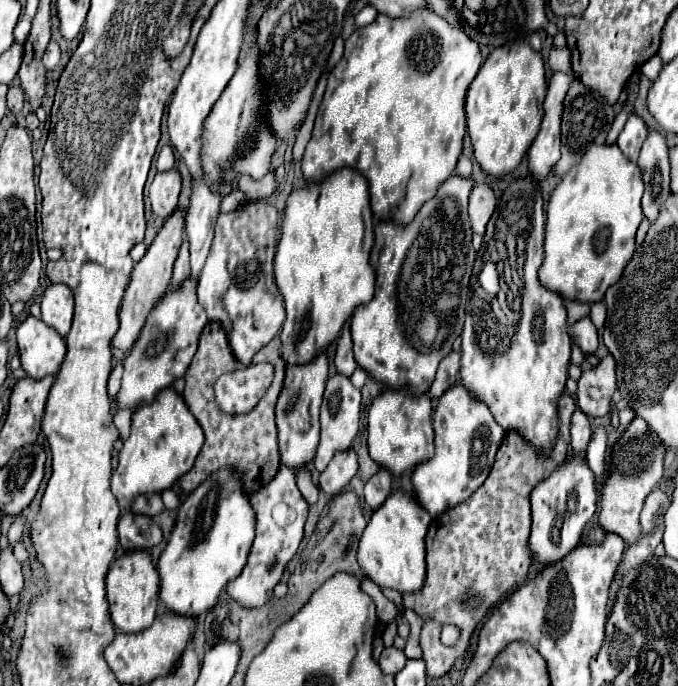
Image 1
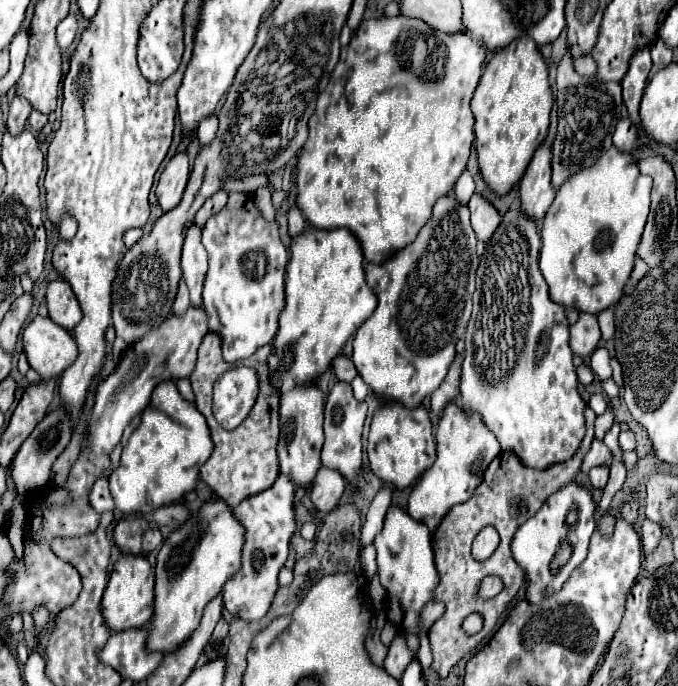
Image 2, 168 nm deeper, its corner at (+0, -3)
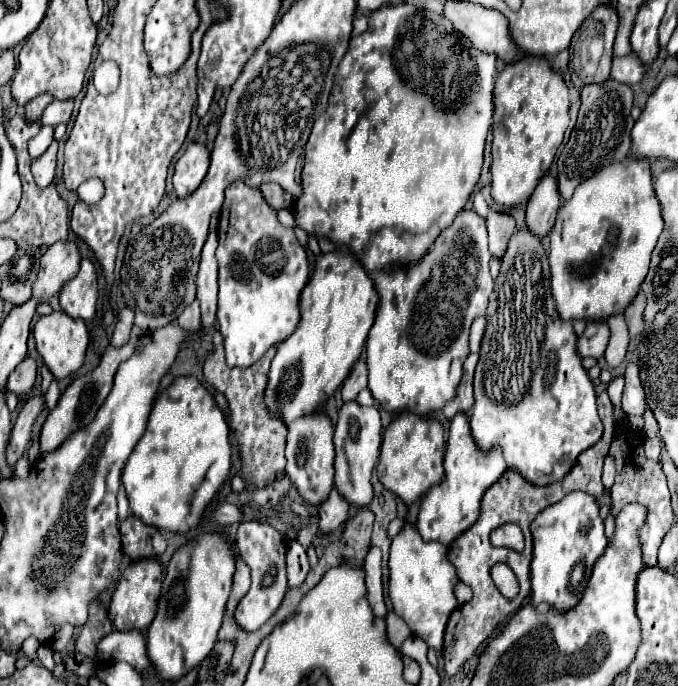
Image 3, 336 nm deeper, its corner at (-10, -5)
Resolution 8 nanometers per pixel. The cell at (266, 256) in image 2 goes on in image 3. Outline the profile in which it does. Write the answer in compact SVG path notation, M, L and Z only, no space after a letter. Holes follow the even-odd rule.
M242 180L232 182L226 190L226 202L220 210L218 242L218 328L224 336L226 362L232 368L248 368L258 362L270 346L280 344L296 330L300 322L300 294L310 278L308 254L298 244L294 230L278 222L278 212L266 202L260 188L246 186Z

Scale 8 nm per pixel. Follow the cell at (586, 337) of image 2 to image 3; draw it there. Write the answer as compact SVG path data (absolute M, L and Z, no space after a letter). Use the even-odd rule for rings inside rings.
M606 320L588 322L584 334L578 338L578 344L576 344L578 354L582 358L586 358L586 356L602 358L604 350L606 350L606 344L608 344L608 338L610 338L610 330L608 330Z

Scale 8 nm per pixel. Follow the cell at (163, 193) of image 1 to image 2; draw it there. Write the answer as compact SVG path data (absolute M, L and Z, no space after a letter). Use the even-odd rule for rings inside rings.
M178 152L164 168L164 172L160 174L158 186L156 186L156 198L158 204L162 206L164 212L172 210L178 206L182 192L186 188L190 176L190 166L188 166L188 156L186 152Z

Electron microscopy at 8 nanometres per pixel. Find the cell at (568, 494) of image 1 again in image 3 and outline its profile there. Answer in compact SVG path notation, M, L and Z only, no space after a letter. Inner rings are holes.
M570 492L564 500L548 506L532 522L534 556L530 564L534 606L548 604L554 612L566 612L574 608L590 580L592 566L604 554L608 538L604 534L604 520L598 516L596 498L586 492Z

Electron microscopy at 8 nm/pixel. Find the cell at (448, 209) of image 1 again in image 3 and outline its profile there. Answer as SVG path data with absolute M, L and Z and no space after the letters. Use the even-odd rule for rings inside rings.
M462 210L454 224L436 238L434 246L418 264L402 270L384 268L376 274L374 286L380 302L376 322L366 342L366 362L370 370L370 392L384 410L428 416L436 410L442 410L444 404L456 396L456 388L462 378L462 364L470 352L470 324L474 318L486 312L488 298L494 290L494 280L490 276L490 256L484 218L480 218L474 210Z

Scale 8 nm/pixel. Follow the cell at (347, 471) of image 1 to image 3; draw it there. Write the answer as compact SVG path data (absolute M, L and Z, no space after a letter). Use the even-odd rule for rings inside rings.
M332 490L328 500L320 504L318 518L320 518L320 522L318 522L318 534L316 536L320 538L324 534L330 534L330 532L338 530L346 522L346 518L348 518L348 502L342 496L338 496L336 490Z

